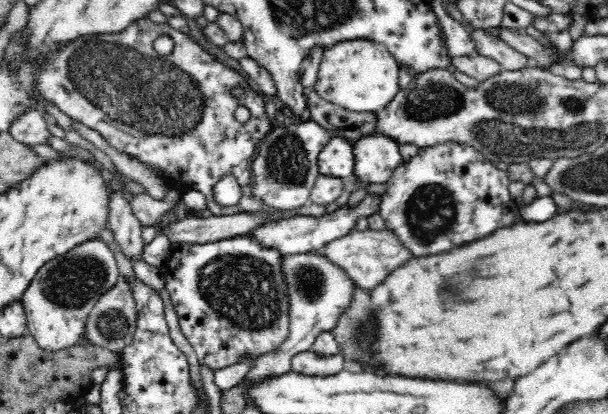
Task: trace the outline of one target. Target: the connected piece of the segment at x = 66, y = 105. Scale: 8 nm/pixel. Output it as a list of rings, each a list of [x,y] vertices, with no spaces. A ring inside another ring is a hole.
[[[144,18],[120,34],[90,34],[70,42],[47,59],[47,64],[40,70],[36,86],[41,98],[54,104],[71,120],[99,132],[118,152],[126,152],[137,158],[151,171],[157,168],[165,170],[168,176],[164,176],[163,180],[170,191],[183,193],[185,190],[196,190],[212,210],[224,213],[228,210],[216,204],[214,188],[226,174],[232,174],[242,188],[242,199],[231,207],[231,211],[263,211],[265,206],[262,200],[254,197],[252,191],[251,161],[258,143],[272,130],[272,120],[266,117],[264,108],[267,97],[252,90],[237,71],[218,61],[192,37],[174,30],[168,23],[156,24]],[[162,35],[174,40],[174,48],[166,56],[160,56],[153,47],[153,42]],[[238,88],[244,92],[242,96],[234,94]],[[238,106],[244,106],[251,112],[246,123],[234,116]]]

